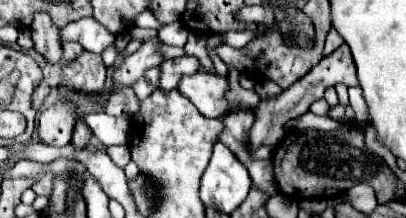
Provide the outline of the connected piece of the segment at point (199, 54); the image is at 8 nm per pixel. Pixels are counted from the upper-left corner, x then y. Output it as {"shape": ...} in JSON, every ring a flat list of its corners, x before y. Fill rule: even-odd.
{"shape":[[191,30,184,50,186,54,196,56,204,68,213,68,213,63,207,55,206,41,207,37,205,34]]}

